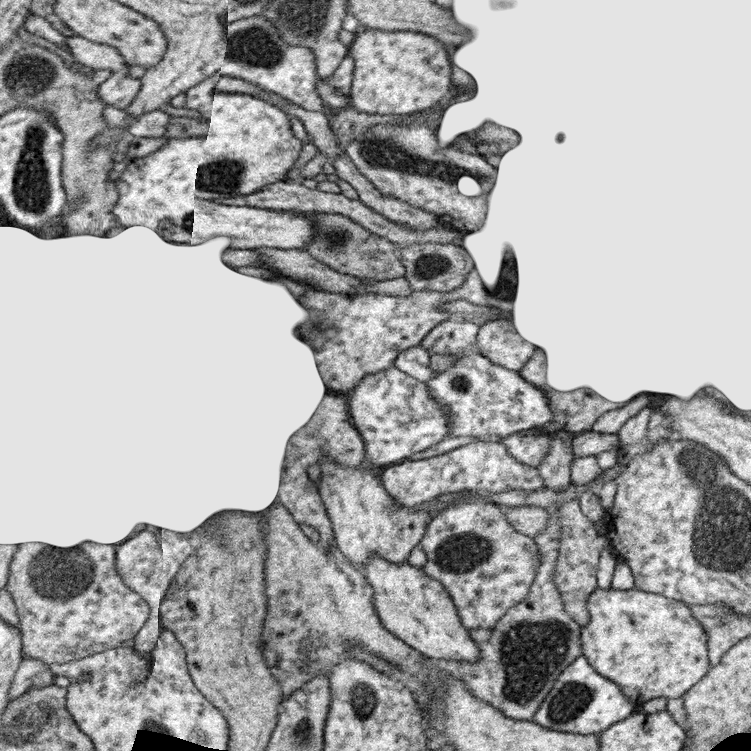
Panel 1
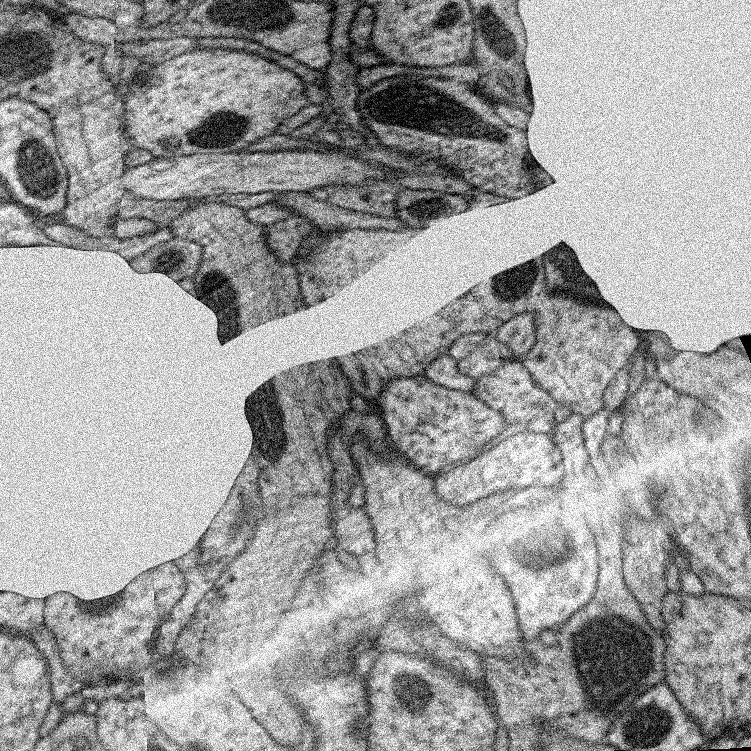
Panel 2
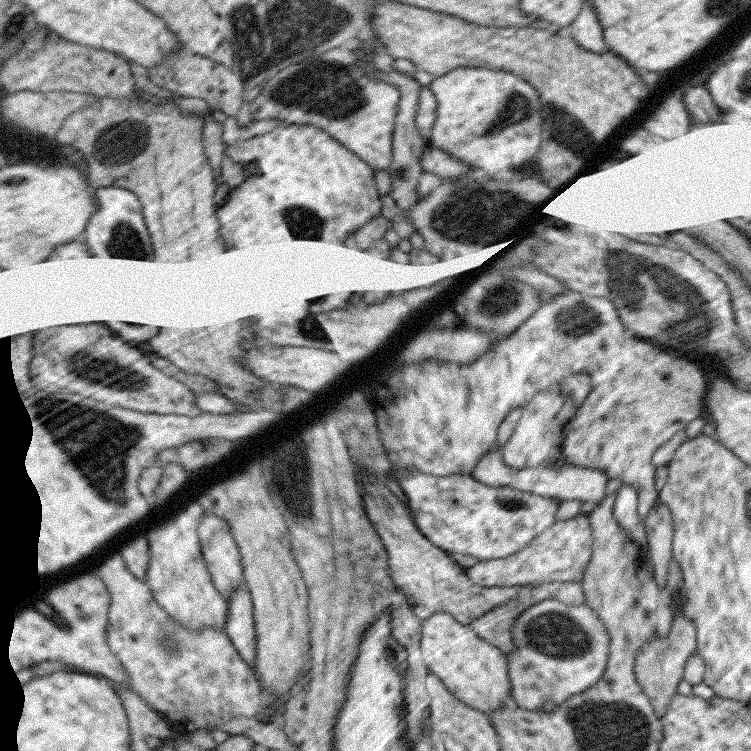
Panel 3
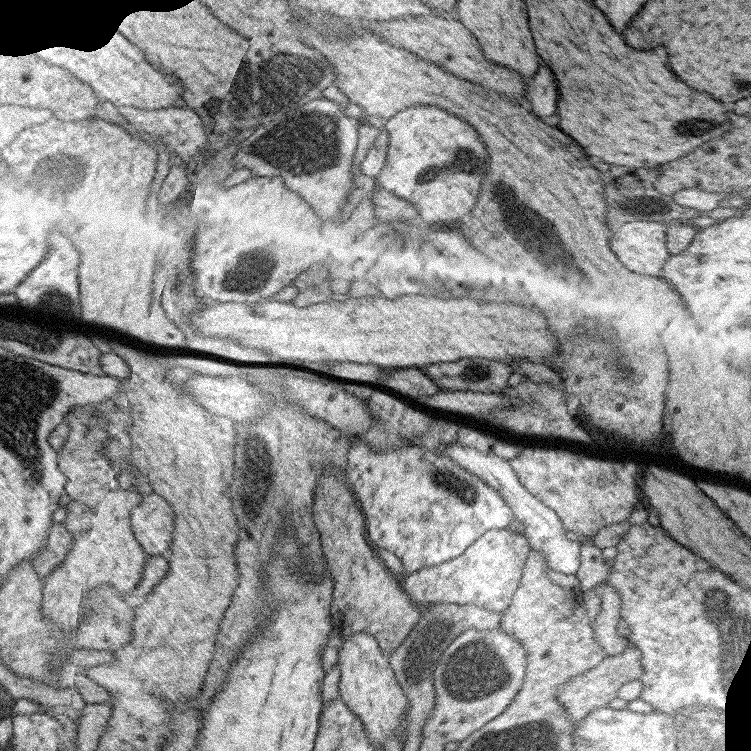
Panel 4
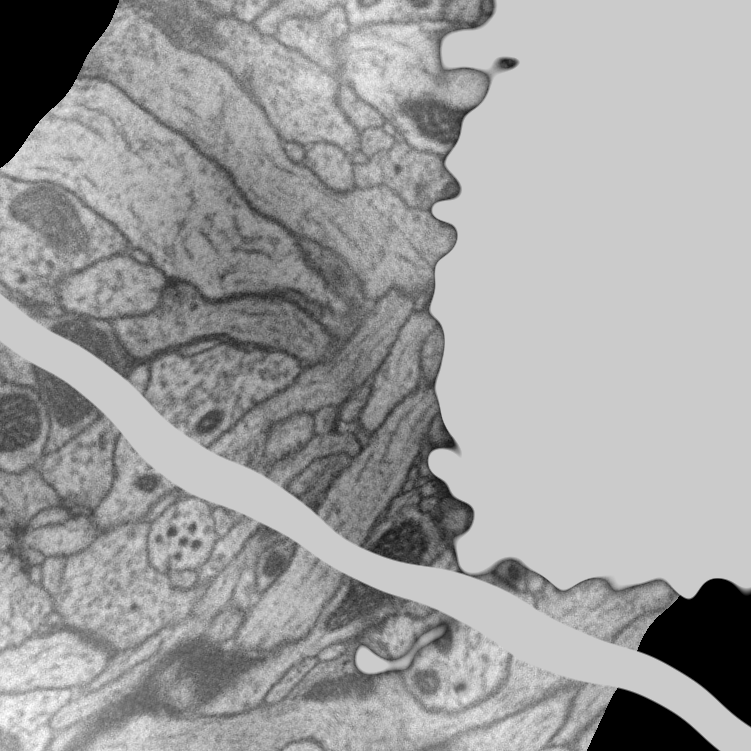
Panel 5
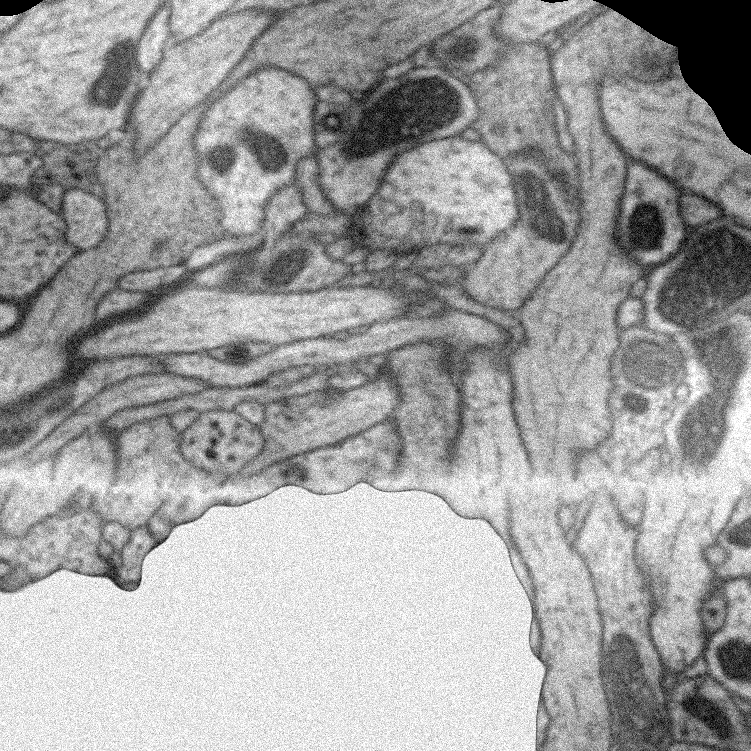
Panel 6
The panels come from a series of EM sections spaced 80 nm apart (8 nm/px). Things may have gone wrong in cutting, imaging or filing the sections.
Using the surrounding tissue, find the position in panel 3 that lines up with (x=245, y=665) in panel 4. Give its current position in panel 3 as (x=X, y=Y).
(x=336, y=683)

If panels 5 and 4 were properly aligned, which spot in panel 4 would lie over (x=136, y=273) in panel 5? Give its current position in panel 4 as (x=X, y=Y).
(x=344, y=658)

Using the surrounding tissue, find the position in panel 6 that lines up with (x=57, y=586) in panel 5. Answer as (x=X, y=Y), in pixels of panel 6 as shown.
(x=104, y=525)

